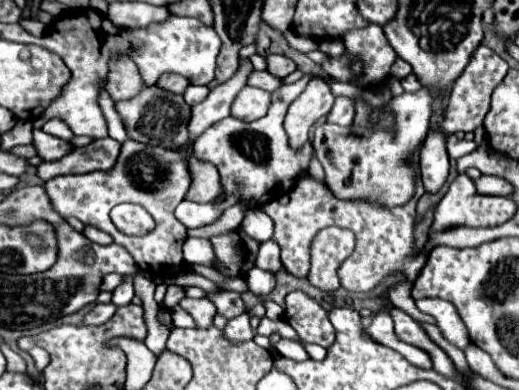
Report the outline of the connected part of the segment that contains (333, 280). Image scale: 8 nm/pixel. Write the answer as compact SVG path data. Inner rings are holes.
M326 227L312 243L312 273L308 279L322 291L336 291L340 287L338 267L352 255L356 237L350 229Z

